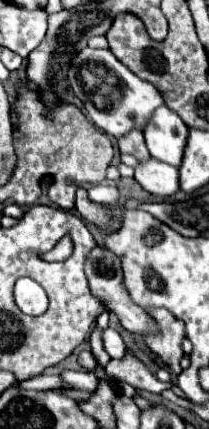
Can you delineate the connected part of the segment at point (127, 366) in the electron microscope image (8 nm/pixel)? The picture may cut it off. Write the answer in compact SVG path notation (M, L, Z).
M129 353L123 359L111 359L105 366L105 371L113 379L125 381L125 383L133 385L135 389L161 393L169 387L167 383L161 383L143 363L139 363L139 359L135 359Z

